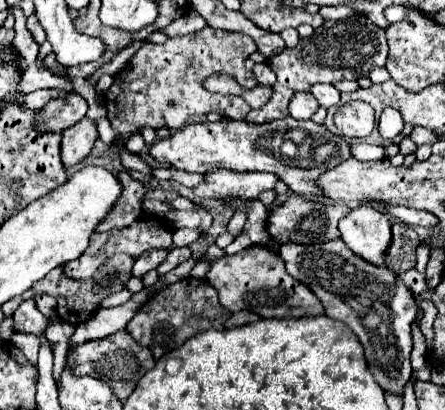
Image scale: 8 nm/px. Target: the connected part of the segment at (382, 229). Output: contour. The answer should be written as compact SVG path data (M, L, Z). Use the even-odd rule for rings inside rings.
M363 203L339 221L339 231L353 253L373 265L385 265L383 257L391 243L391 223L385 213Z

